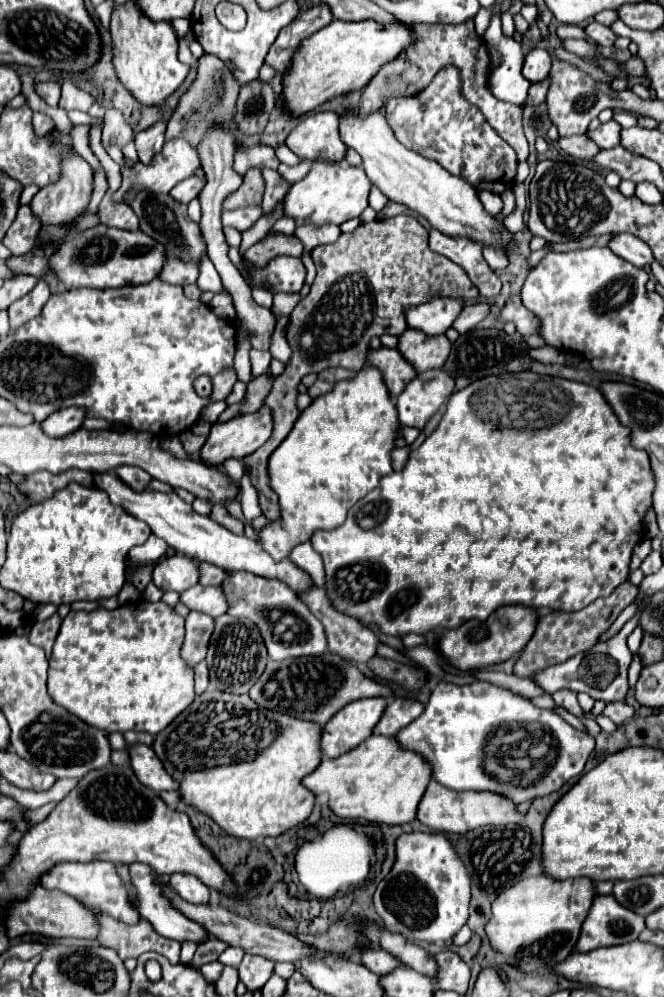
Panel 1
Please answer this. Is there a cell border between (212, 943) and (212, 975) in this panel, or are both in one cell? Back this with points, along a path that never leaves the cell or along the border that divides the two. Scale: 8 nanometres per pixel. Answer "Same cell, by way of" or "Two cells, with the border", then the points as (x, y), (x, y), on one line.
Two cells, with the border (199, 969), (203, 967), (205, 964), (212, 963), (217, 960)

